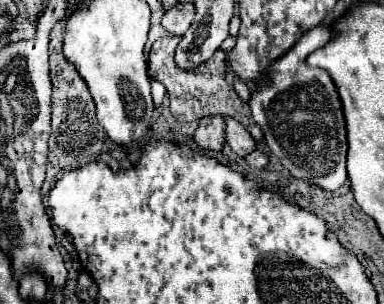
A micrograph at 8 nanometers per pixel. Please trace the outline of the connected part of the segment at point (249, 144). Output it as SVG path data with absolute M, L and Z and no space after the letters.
M224 118L226 120L226 144L232 148L234 154L238 156L246 156L256 148L256 142L252 140L252 136L246 132L246 128L234 120L234 118Z

